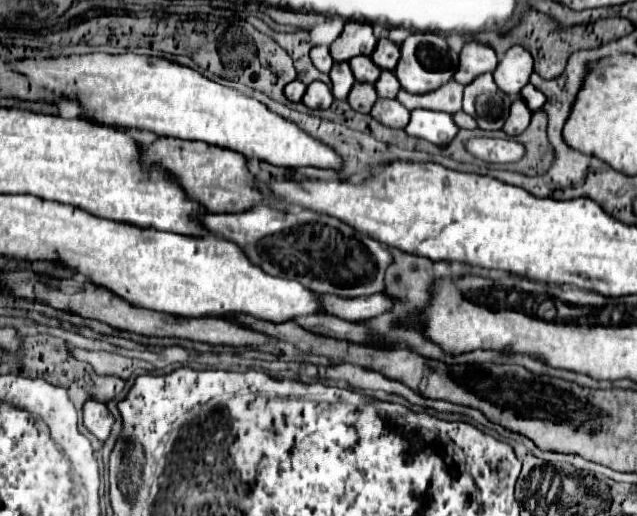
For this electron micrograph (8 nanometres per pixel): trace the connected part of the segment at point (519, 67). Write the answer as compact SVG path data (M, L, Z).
M509 48L505 56L499 60L493 80L499 86L501 92L509 92L509 96L517 96L523 88L523 84L529 82L529 76L533 72L533 60L531 54L525 48Z

